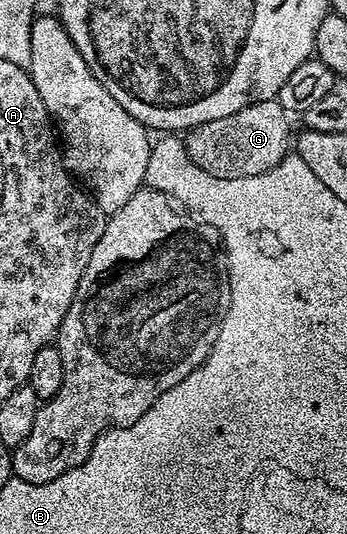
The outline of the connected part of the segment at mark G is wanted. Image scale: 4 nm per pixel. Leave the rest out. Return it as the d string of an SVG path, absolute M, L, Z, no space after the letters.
M278 100L241 107L241 111L225 115L225 119L209 119L209 123L201 123L186 130L185 144L189 159L193 159L201 171L217 175L217 179L245 179L249 175L265 175L265 171L277 167L277 163L288 156L293 133L291 137L291 125L287 121L290 121L289 115Z

